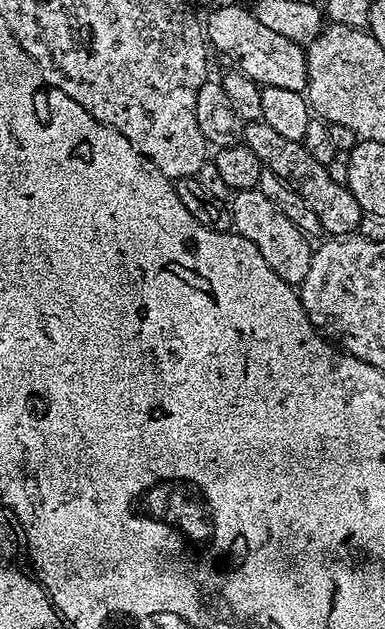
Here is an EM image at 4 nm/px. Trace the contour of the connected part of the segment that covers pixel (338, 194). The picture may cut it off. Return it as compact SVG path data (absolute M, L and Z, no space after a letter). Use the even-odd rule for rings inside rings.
M259 120L249 121L243 126L242 144L258 155L261 166L267 172L278 175L278 179L286 182L306 203L306 207L318 215L318 223L322 223L324 233L329 238L347 237L359 230L365 212L360 208L358 199L354 199L347 185L334 183L328 166L318 163L318 159L314 159L314 155L310 155L301 142L285 139L283 135L278 135L278 131L274 131L274 127L270 127L270 123Z

